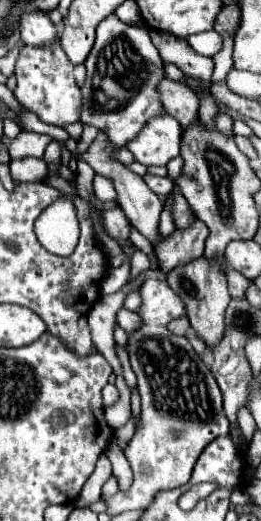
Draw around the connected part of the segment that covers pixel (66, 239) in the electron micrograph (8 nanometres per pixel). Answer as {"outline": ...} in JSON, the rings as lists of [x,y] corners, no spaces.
{"outline":[[[52,141],[52,143],[46,147],[46,151],[44,151],[44,161],[46,161],[46,165],[48,165],[46,183],[52,185],[52,187],[56,187],[56,189],[62,193],[62,197],[56,199],[52,205],[48,205],[48,207],[40,213],[40,217],[38,217],[36,223],[34,223],[34,231],[36,231],[36,237],[38,237],[38,241],[44,245],[46,251],[56,253],[56,255],[66,255],[66,257],[68,257],[68,255],[74,251],[74,247],[76,247],[80,236],[76,207],[74,207],[74,201],[72,201],[72,197],[78,195],[78,189],[76,189],[74,183],[70,183],[68,179],[60,177],[60,173],[58,173],[60,165],[62,165],[62,159],[60,159],[60,143],[58,143],[58,141]]]}

